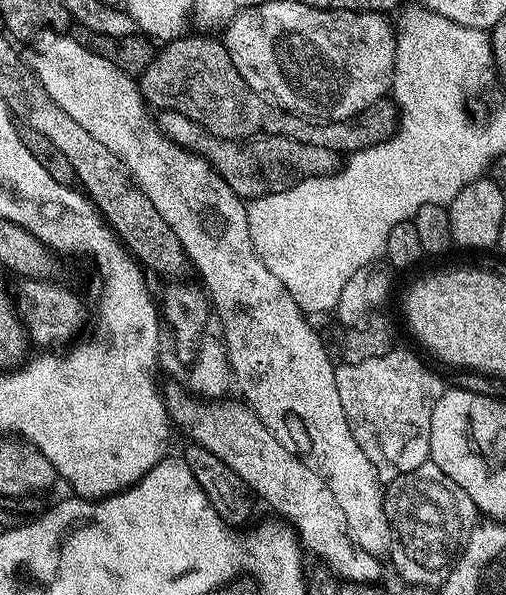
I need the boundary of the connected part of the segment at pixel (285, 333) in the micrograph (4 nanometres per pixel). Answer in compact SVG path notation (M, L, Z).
M44 32L31 43L32 55L26 61L36 74L36 79L46 88L50 100L68 113L77 124L82 124L98 144L110 148L122 164L132 173L138 188L154 204L154 208L166 220L170 232L178 236L180 247L184 249L187 261L196 265L209 299L214 318L221 322L220 330L224 351L228 354L228 370L230 378L240 385L239 397L265 423L272 424L279 414L292 413L300 418L304 430L308 433L308 442L312 445L314 469L325 484L334 492L334 500L338 500L338 508L342 508L342 516L346 516L348 534L362 552L370 552L384 556L394 545L392 529L384 507L385 487L380 481L378 472L370 460L366 460L366 452L358 448L358 440L350 432L350 424L346 420L346 412L342 412L342 400L338 400L338 384L336 383L336 366L333 355L324 346L323 337L310 328L304 311L300 310L294 299L288 297L286 284L266 268L263 260L256 255L256 246L250 240L248 227L248 207L245 199L239 198L222 180L222 176L205 158L199 158L191 150L184 150L174 144L160 131L157 119L152 118L149 107L140 93L137 79L133 75L122 72L110 60L102 60L87 45L78 43L71 36L63 33Z

